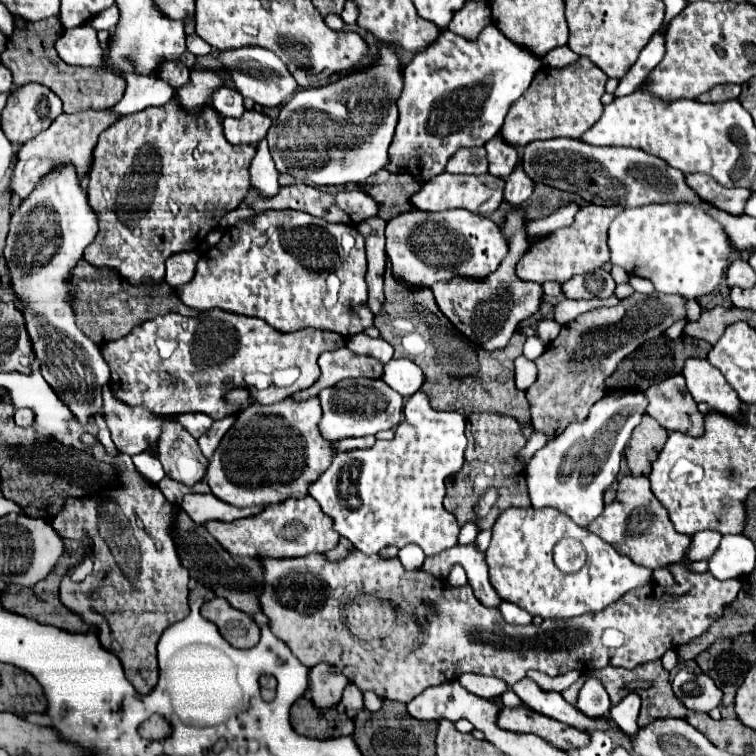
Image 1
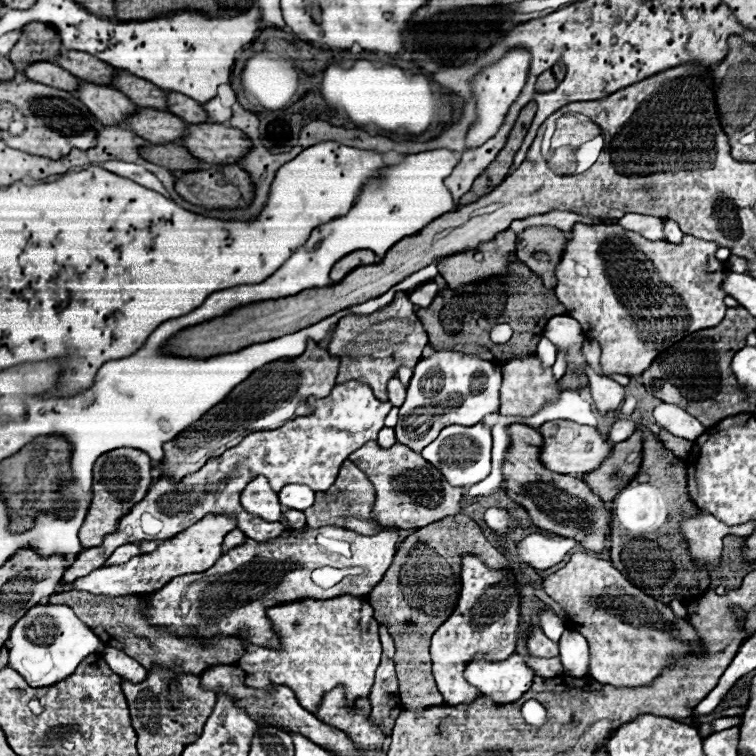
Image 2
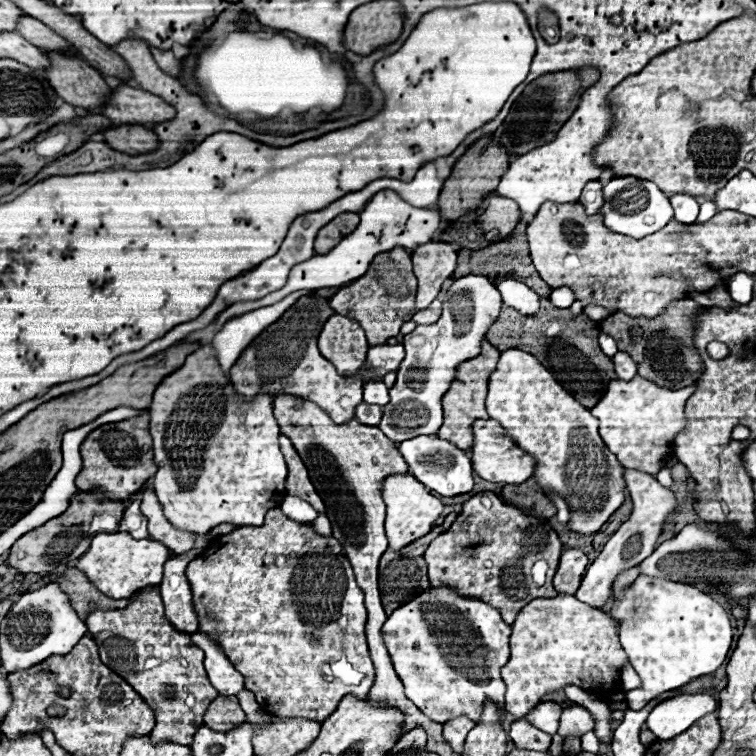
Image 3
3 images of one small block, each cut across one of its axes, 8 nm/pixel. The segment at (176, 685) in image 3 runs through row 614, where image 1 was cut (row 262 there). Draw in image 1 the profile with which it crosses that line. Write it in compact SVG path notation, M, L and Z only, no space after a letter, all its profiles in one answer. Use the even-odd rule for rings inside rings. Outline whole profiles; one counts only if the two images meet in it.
M172 98L168 104L164 106L154 106L154 108L146 108L142 112L136 112L136 114L130 114L130 116L122 116L114 126L110 126L106 132L102 132L100 140L98 140L98 148L94 150L94 166L90 170L90 180L88 180L88 202L92 206L92 210L98 214L98 234L94 238L94 242L86 248L84 252L84 260L90 262L92 266L96 268L110 268L114 272L118 272L120 278L124 278L126 282L138 286L138 284L160 284L164 280L164 262L168 256L172 254L178 254L178 252L190 252L190 250L198 250L198 246L204 242L206 234L210 230L214 230L222 216L230 210L234 210L242 196L246 196L248 192L248 186L250 186L250 174L248 174L248 166L250 166L250 160L254 158L254 148L248 146L248 144L242 144L242 146L234 146L230 142L226 142L224 134L222 134L222 122L220 122L220 116L212 110L212 108L206 108L202 110L202 114L186 114L186 110L182 110L178 106L178 102ZM174 200L174 204L178 206L178 214L174 214L168 206L168 202Z

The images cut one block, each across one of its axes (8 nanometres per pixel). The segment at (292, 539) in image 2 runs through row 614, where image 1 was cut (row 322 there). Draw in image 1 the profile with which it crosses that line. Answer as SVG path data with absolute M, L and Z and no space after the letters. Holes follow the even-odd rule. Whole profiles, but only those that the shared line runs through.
M218 308L204 312L196 318L186 318L182 314L166 314L158 316L154 320L148 320L146 324L134 328L128 336L118 338L114 342L106 342L102 346L102 356L108 362L112 376L110 376L110 390L114 398L122 400L128 406L144 406L158 414L184 414L184 412L202 412L208 414L212 420L222 420L230 414L236 414L240 408L224 402L224 394L228 394L234 388L246 388L250 392L250 400L258 404L274 404L290 396L292 392L310 388L318 376L318 356L326 350L336 350L338 346L344 346L344 338L334 332L304 328L296 332L278 332L270 324L266 324L260 318L250 316L238 316L228 314ZM156 338L172 338L178 340L178 348L168 360L162 360L156 348ZM246 374L262 374L266 378L264 386L246 386Z

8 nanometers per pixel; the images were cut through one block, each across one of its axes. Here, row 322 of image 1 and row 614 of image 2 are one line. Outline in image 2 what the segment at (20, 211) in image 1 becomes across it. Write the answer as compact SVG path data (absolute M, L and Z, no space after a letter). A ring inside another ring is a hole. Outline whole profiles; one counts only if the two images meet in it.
M38 604L28 610L26 616L20 618L20 622L16 622L10 632L8 666L22 674L32 688L44 688L66 680L70 674L74 674L86 656L102 652L104 648L104 642L68 606Z

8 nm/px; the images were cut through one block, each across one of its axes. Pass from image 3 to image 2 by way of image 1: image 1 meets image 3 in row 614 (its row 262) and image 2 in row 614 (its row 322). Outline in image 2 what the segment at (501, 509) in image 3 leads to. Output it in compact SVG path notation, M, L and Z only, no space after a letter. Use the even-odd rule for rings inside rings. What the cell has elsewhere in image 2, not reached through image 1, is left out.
M476 556L462 558L462 590L454 614L432 636L432 674L438 684L444 704L458 706L470 704L482 698L474 686L470 686L462 674L466 662L478 656L486 660L502 660L514 654L520 632L520 594L518 594L518 570L490 570Z

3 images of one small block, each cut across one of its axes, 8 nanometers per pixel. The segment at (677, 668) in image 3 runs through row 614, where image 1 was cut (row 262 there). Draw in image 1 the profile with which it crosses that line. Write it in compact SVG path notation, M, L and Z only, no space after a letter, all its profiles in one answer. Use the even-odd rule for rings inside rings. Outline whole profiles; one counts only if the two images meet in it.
M676 202L626 208L614 218L608 234L612 264L650 280L662 294L700 298L714 292L726 276L732 247L722 226L702 206Z

